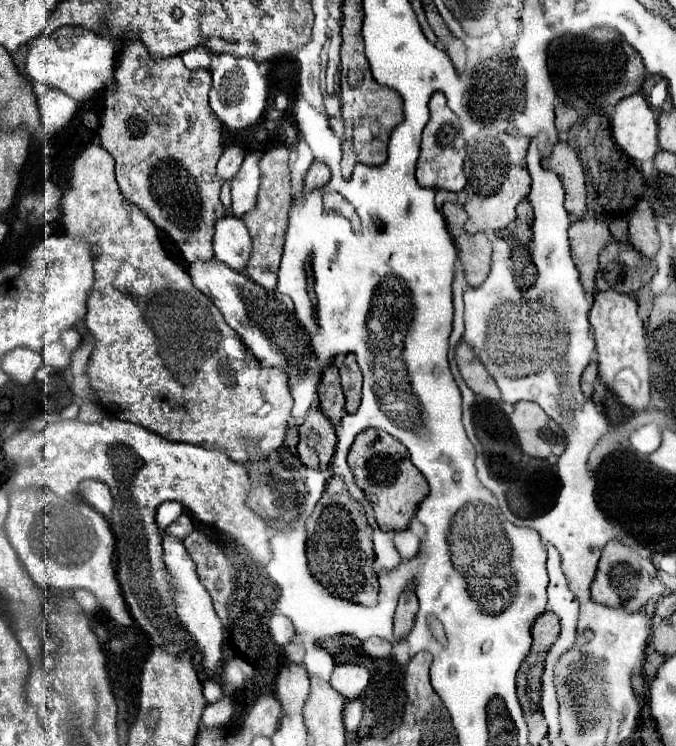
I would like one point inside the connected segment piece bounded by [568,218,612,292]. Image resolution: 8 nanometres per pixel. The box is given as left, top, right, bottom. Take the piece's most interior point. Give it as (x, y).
(588, 236)

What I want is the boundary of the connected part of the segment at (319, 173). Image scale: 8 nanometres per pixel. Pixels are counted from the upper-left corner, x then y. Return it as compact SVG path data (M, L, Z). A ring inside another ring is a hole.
M314 162L306 174L306 188L322 188L330 180L330 168L326 164Z

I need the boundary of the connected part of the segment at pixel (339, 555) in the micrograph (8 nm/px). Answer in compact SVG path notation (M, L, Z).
M332 478L318 500L312 516L306 520L306 556L316 580L332 594L356 604L374 606L378 602L378 578L372 570L372 528L362 508L348 496L340 478Z

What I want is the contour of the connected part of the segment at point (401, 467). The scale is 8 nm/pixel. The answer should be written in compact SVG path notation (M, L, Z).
M368 428L356 436L348 454L348 466L352 468L356 484L362 488L366 500L372 504L380 530L406 530L418 504L428 496L428 482L410 462L406 446L386 432Z

